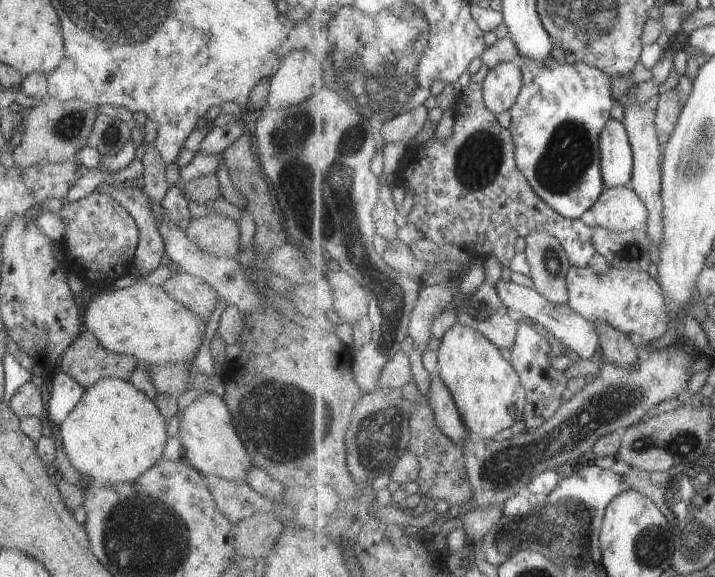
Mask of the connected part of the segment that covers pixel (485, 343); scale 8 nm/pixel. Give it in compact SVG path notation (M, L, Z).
M455 323L441 339L438 350L437 371L453 396L464 426L471 438L495 439L497 434L508 430L516 422L525 419L525 406L528 404L519 374L511 361L507 362L501 350L491 340L483 337L473 328Z

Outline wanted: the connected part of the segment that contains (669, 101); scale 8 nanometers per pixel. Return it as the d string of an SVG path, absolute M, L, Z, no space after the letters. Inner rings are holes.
M674 91L660 95L660 104L656 111L656 126L660 134L660 142L667 143L672 139L681 114L688 104L688 98L679 98Z

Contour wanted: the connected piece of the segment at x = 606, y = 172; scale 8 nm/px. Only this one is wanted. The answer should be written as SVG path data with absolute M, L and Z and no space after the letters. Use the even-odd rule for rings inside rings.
M610 119L600 135L602 176L606 189L632 181L634 153L628 130L622 121Z

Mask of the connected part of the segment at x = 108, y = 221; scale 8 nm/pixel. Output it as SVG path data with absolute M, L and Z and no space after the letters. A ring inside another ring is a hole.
M97 190L72 204L68 204L63 198L61 204L57 214L65 224L65 232L58 245L63 246L67 258L73 260L73 269L68 270L81 278L93 291L130 275L139 232L128 211L112 197Z

